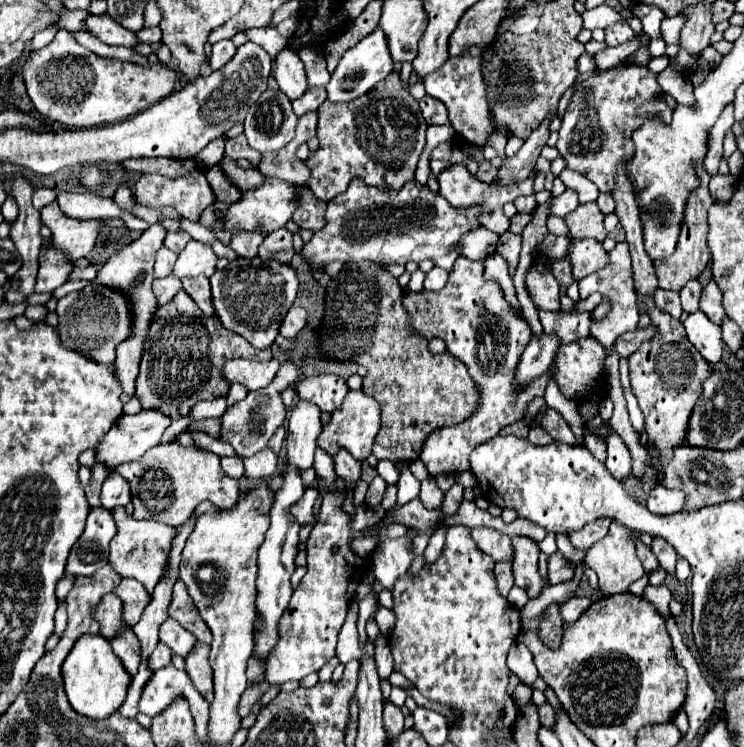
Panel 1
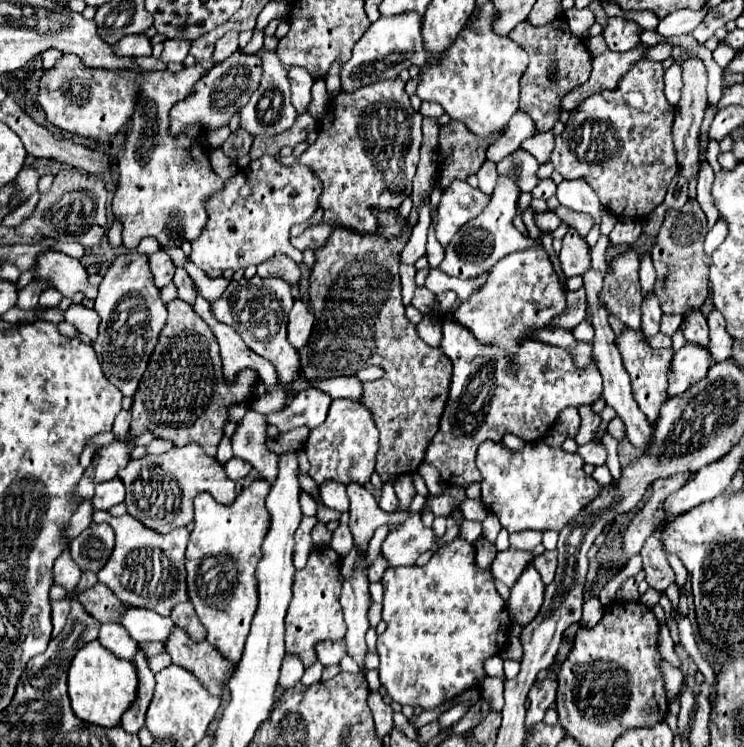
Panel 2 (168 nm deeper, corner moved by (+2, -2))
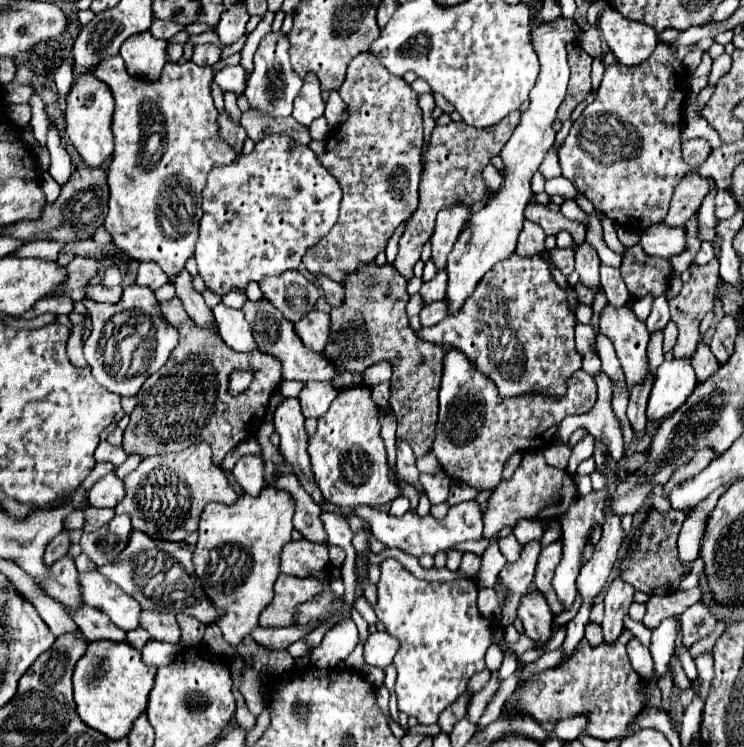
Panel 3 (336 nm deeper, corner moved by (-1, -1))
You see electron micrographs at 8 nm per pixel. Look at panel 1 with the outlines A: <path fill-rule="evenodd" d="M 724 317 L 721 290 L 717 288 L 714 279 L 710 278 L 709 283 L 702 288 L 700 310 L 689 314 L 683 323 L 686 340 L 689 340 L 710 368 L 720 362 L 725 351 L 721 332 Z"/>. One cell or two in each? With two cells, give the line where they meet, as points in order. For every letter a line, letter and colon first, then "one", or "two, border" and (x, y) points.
A: two, border (700, 311), (710, 319), (720, 326)

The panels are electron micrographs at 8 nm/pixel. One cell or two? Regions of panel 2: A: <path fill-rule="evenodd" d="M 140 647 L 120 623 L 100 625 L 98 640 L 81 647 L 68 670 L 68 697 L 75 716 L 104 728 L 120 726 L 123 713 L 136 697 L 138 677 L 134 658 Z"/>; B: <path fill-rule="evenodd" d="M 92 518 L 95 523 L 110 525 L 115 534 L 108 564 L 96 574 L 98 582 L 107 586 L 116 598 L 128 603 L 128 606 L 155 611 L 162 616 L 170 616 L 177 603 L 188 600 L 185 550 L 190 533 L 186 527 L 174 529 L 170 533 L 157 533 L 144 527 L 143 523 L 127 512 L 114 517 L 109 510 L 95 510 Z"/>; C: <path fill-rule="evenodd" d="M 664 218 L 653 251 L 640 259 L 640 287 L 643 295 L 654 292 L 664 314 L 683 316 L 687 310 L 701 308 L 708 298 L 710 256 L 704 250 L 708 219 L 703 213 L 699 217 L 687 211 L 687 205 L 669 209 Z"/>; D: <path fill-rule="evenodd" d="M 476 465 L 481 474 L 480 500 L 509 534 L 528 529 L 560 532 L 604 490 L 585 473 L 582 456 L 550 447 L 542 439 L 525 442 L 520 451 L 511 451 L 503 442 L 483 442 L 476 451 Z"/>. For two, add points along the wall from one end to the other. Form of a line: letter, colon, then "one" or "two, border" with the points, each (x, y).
A: two, border (98, 639), (118, 658), (133, 662)
B: one
C: two, border (650, 254), (655, 271), (654, 291)
D: one

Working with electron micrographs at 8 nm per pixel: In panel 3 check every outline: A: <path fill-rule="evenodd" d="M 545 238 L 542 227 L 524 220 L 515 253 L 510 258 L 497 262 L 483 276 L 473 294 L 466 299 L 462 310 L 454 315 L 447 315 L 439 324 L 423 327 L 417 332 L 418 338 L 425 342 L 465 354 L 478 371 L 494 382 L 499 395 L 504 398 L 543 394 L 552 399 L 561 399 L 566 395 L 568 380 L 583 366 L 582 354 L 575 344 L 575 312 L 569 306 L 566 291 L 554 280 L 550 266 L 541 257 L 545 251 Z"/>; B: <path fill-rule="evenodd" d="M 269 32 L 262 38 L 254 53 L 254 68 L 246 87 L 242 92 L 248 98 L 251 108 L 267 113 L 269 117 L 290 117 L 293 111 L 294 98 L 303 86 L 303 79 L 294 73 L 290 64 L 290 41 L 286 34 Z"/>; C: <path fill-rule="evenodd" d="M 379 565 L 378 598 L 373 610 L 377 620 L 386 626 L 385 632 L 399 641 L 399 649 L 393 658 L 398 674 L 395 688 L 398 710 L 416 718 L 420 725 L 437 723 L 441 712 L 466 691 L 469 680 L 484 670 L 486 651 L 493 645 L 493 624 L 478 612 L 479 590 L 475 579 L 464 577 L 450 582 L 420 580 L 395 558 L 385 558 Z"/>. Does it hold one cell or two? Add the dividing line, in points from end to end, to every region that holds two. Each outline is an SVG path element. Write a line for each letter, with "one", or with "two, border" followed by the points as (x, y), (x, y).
A: two, border (515, 253), (517, 252), (521, 256), (540, 255)
B: one
C: one

